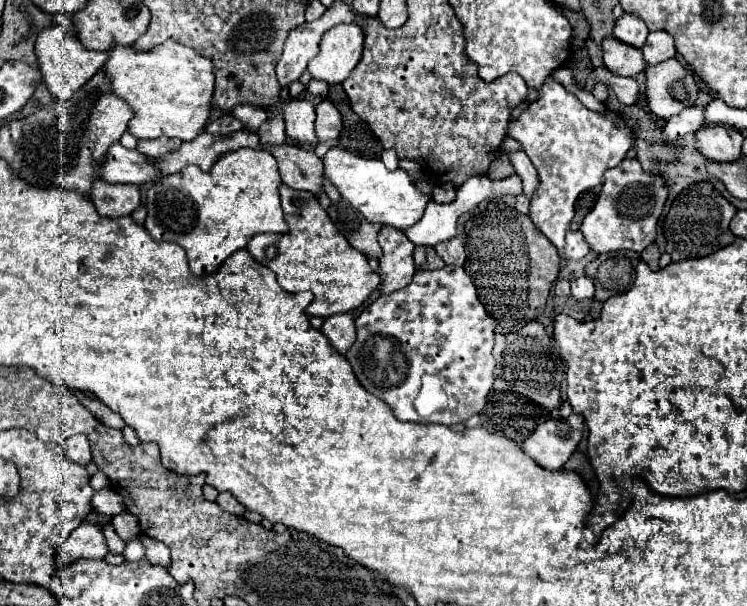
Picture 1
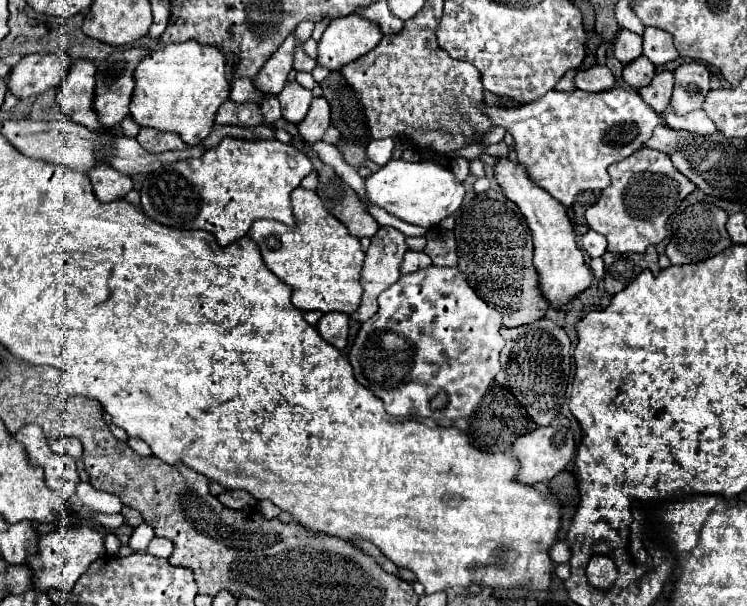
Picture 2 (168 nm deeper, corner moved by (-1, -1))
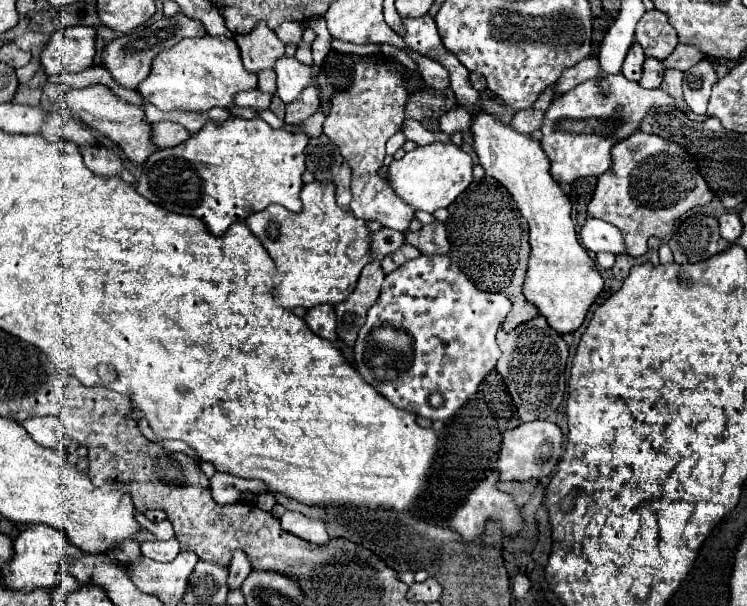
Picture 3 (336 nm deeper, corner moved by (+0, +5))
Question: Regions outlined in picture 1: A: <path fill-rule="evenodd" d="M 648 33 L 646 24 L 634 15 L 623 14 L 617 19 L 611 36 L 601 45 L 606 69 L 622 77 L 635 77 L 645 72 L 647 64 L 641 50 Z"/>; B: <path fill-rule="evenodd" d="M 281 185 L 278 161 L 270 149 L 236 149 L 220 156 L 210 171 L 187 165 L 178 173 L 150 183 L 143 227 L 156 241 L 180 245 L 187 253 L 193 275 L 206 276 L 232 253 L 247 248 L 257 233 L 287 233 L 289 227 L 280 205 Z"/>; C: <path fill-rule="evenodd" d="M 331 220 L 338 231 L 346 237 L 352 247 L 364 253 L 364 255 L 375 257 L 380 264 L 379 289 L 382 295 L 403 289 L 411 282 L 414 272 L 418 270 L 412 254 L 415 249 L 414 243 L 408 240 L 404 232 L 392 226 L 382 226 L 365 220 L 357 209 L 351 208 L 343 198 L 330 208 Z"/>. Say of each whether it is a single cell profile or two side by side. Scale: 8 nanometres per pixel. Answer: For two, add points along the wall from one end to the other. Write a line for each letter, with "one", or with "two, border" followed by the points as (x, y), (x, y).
A: two, border (611, 36), (622, 43), (641, 49)
B: one
C: two, border (383, 226), (379, 229), (376, 238), (381, 249), (381, 254), (377, 259)

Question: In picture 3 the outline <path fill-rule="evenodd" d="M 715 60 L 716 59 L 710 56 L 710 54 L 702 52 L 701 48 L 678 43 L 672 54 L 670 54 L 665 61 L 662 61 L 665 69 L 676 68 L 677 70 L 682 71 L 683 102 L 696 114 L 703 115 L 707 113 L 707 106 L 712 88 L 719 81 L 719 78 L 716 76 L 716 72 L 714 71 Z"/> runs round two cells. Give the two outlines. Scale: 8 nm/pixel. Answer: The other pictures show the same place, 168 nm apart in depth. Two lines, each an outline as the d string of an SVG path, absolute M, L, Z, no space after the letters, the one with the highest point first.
M678 43L672 54L662 61L664 68L676 68L683 72L693 68L695 64L703 61L715 62L715 58L702 52L701 48L687 44Z
M703 61L683 72L683 102L696 114L706 114L711 91L719 81L714 62Z

